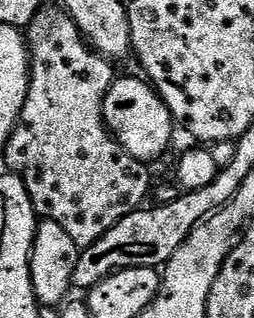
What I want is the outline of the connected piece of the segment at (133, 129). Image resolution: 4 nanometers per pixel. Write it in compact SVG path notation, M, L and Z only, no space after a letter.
M118 76L103 99L105 128L137 161L153 163L169 149L173 141L175 122L163 99L148 80Z

